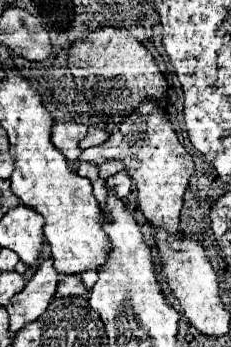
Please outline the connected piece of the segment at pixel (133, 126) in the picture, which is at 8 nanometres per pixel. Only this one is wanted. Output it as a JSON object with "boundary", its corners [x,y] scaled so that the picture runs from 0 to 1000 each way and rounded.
{"boundary":[[[606,308],[545,331],[528,354],[511,354],[476,389],[476,401],[442,418],[381,424],[355,435],[346,458],[320,470],[338,487],[346,464],[398,464],[433,476],[459,458],[519,458],[537,464],[545,487],[563,493],[589,545],[597,545],[597,585],[632,631],[701,654],[736,671],[779,671],[771,660],[771,625],[788,602],[797,550],[814,539],[814,522],[840,499],[840,464],[831,447],[797,429],[797,418],[771,406],[771,389],[727,343],[719,320],[606,320]]]}

